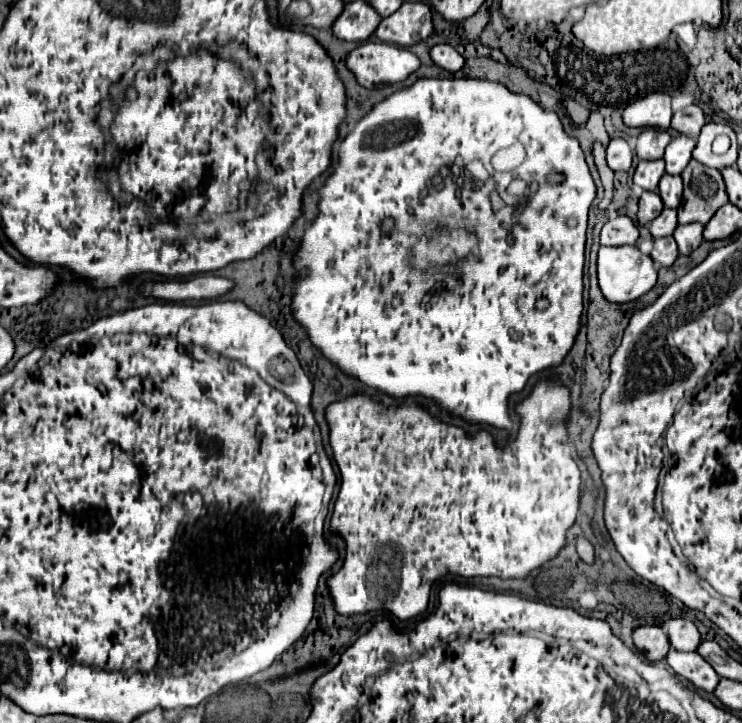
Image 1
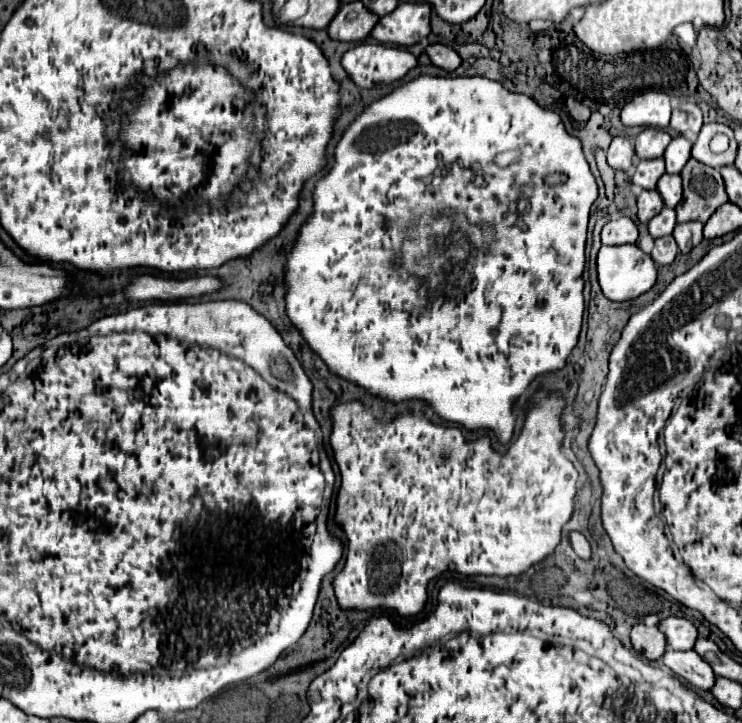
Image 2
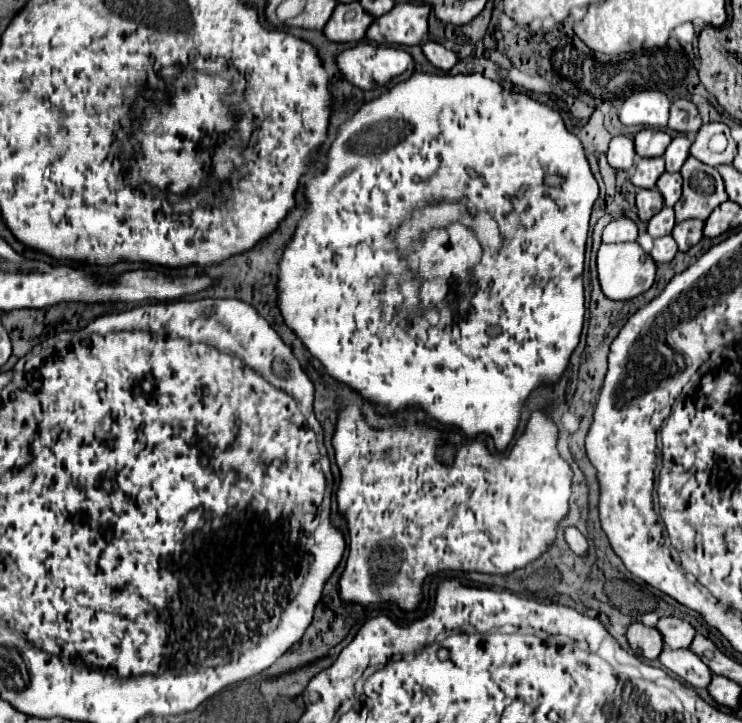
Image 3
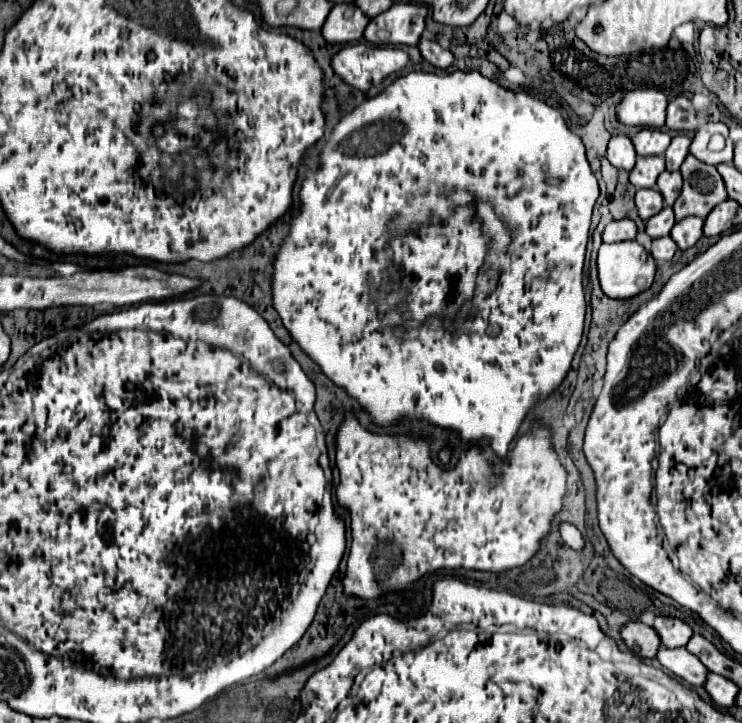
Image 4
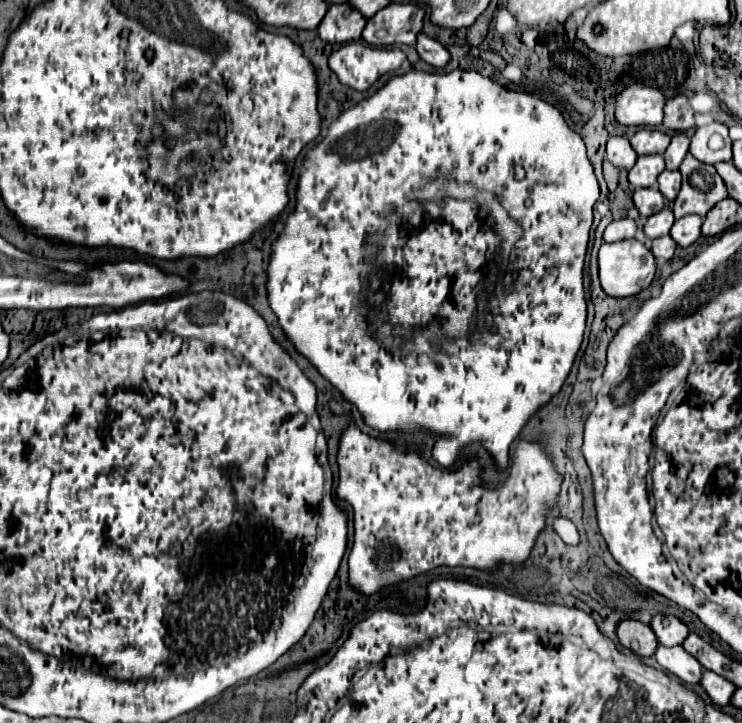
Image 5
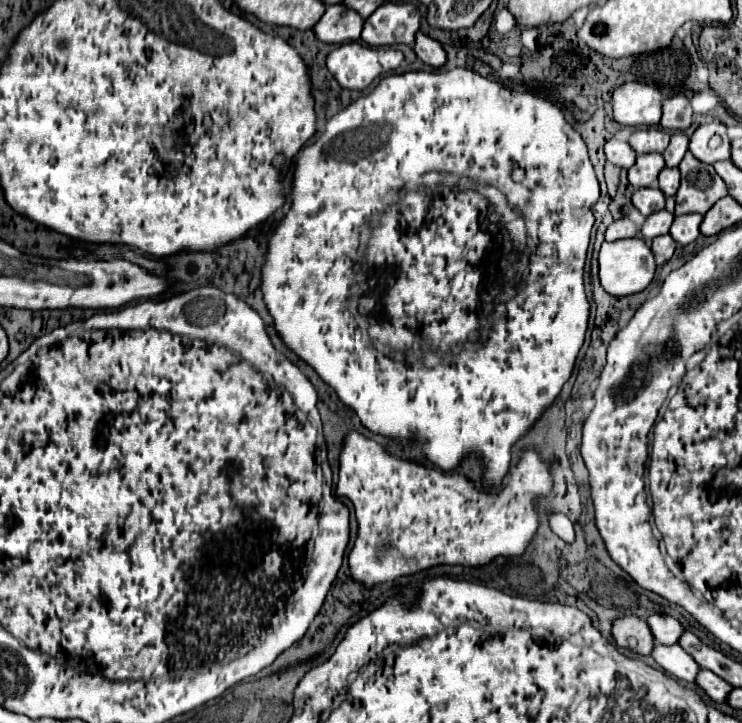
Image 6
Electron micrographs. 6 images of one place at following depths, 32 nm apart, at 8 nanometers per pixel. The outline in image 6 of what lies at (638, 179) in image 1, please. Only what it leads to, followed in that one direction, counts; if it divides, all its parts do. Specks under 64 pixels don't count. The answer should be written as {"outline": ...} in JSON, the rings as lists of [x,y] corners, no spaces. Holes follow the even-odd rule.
{"outline":[[[642,154],[636,158],[636,164],[628,170],[628,182],[634,188],[642,186],[654,186],[660,170],[664,168],[662,154]]]}

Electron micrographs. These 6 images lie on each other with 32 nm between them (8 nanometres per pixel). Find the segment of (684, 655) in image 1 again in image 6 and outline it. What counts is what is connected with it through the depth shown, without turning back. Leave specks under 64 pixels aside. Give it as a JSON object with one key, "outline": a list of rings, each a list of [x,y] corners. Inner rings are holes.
{"outline":[[[656,644],[652,648],[650,656],[656,660],[656,664],[660,664],[666,672],[676,676],[678,680],[694,682],[698,670],[700,670],[700,666],[692,660],[692,656],[688,656],[678,644],[672,644],[672,646]]]}

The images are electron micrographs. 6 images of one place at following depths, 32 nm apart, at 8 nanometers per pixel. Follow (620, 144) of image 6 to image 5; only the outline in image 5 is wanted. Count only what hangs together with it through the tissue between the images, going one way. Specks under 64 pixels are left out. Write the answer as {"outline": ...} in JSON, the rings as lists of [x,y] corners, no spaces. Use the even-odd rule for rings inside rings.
{"outline":[[[612,136],[606,144],[606,160],[610,160],[618,168],[630,170],[636,162],[636,152],[634,152],[634,148],[630,146],[630,142],[626,138]]]}

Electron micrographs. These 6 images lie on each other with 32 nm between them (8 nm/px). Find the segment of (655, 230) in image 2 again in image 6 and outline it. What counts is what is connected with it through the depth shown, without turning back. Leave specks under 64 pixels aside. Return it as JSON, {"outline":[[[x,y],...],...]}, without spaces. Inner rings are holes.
{"outline":[[[658,210],[654,214],[650,214],[642,226],[642,236],[644,240],[650,240],[654,236],[660,236],[660,234],[666,234],[670,230],[670,224],[672,224],[674,216],[668,212],[668,210]]]}

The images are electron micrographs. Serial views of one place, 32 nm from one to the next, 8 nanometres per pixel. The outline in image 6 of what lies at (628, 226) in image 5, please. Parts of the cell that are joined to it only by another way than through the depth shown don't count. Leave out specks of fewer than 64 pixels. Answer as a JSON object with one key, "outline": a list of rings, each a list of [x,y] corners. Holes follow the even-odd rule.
{"outline":[[[620,218],[616,222],[612,222],[606,230],[606,240],[608,242],[614,242],[614,240],[620,240],[620,238],[634,238],[636,236],[636,224],[630,220],[630,218]]]}

